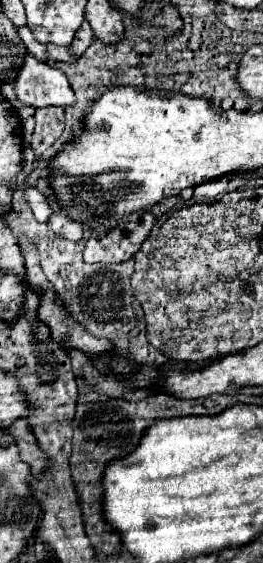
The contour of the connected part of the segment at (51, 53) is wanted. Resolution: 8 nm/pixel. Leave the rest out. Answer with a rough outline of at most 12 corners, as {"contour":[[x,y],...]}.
{"contour":[[47,45],[47,57],[63,63],[73,63],[77,57],[69,47]]}

